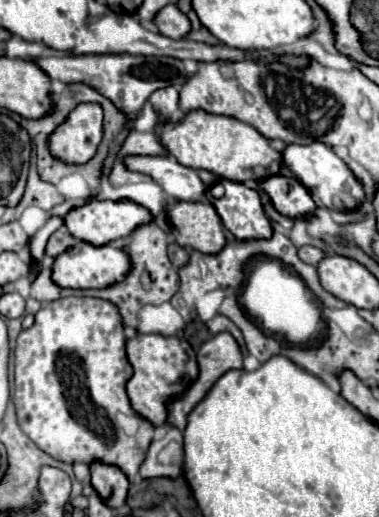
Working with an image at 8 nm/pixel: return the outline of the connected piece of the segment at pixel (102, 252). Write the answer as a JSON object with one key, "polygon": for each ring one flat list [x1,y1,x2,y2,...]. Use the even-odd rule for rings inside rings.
{"polygon":[[78,241,68,251,60,253,52,265,52,281,58,287,70,289,104,289,116,281,122,281,124,273,128,273,128,253,124,249,114,249,110,245,96,247,84,241]]}

